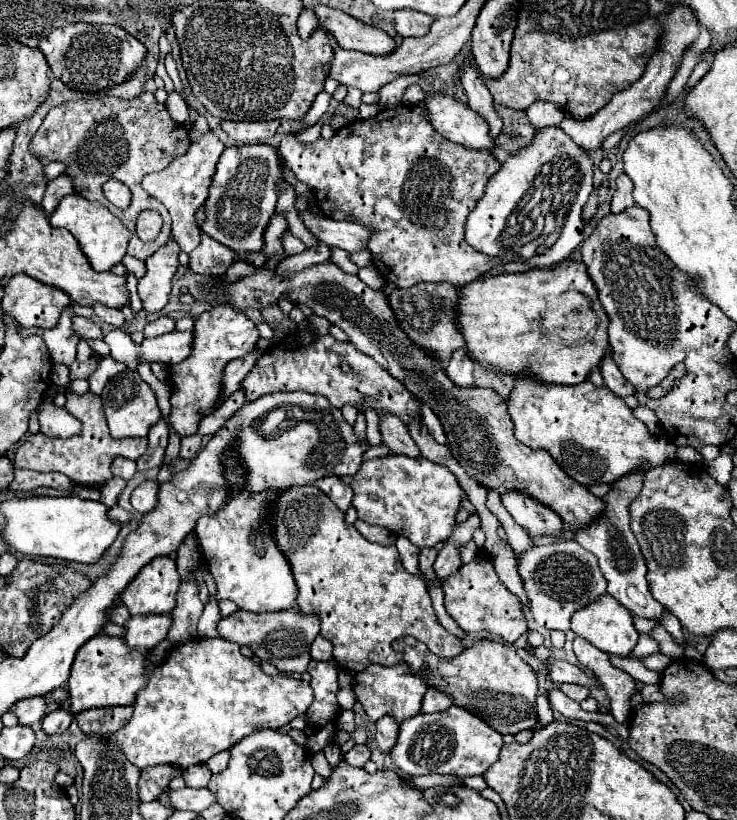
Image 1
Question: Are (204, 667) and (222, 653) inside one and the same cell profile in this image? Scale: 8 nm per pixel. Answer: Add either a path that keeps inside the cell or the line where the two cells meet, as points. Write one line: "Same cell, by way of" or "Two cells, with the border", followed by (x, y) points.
Same cell, by way of (214, 662)

